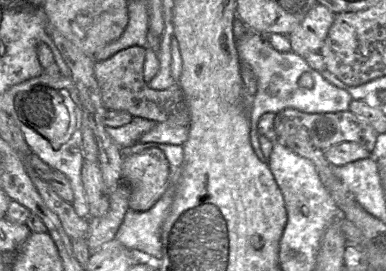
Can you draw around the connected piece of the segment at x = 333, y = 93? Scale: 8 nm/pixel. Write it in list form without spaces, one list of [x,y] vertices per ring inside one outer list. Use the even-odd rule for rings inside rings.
[[[248,29],[240,39],[236,40],[236,49],[241,64],[248,65],[257,80],[257,91],[250,111],[250,143],[258,159],[267,163],[258,139],[258,122],[263,114],[267,112],[277,114],[286,108],[305,113],[347,111],[353,98],[345,90],[328,82],[320,72],[311,68],[303,57],[293,51],[286,53],[277,51],[264,36],[266,35]],[[304,73],[311,74],[314,80],[314,86],[311,89],[305,89],[299,85],[299,78]]]

